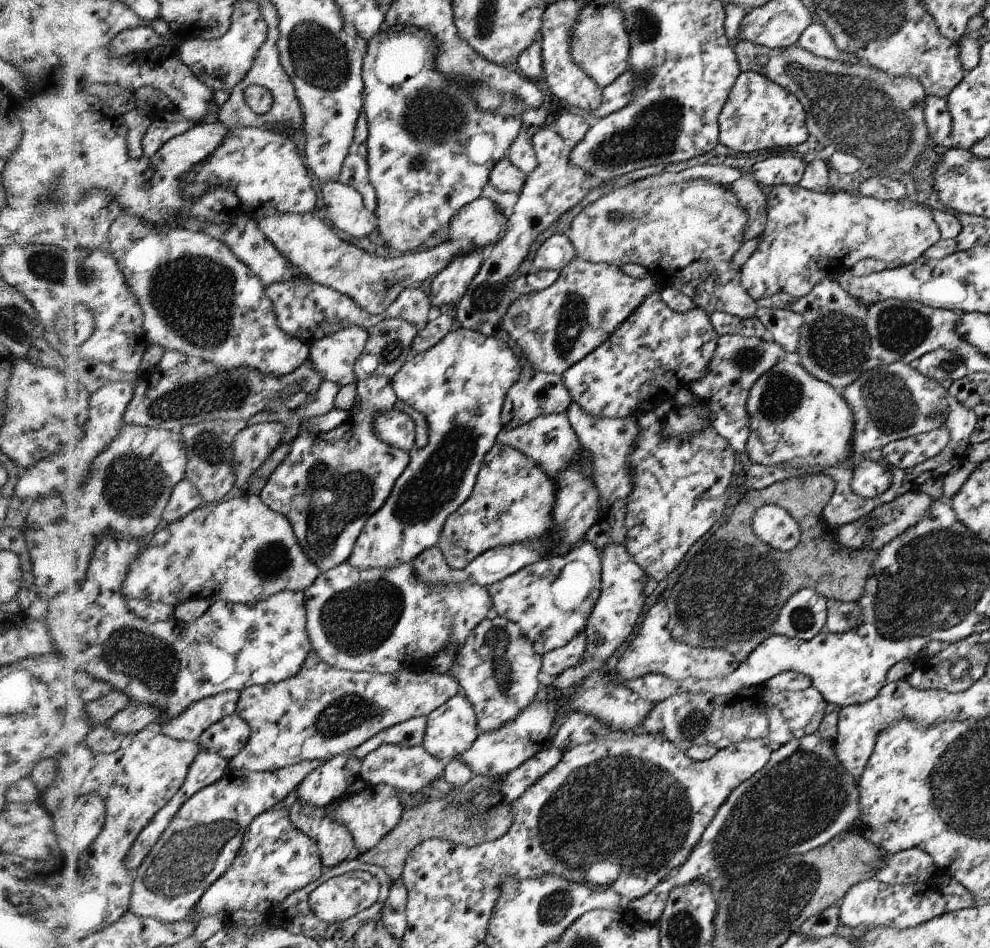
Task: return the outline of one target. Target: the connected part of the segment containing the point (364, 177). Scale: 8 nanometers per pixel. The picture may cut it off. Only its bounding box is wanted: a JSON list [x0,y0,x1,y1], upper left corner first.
[340,151,376,212]

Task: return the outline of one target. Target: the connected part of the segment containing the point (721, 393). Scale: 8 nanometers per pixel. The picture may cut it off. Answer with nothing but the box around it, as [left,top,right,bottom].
[689,311,790,453]

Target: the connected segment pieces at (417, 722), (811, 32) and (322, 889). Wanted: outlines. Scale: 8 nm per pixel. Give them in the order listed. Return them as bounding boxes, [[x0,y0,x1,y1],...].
[[348,717,426,760],[795,21,860,65],[310,870,379,926]]

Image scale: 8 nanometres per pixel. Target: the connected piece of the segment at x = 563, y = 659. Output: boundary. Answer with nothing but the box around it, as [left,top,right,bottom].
[537,628,586,686]

